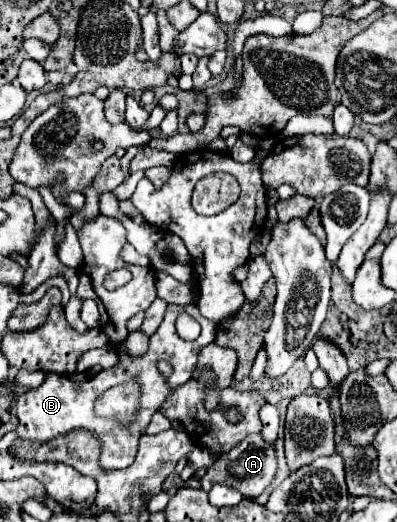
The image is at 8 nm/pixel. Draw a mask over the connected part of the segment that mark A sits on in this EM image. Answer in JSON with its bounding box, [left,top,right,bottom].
[201,434,277,498]

